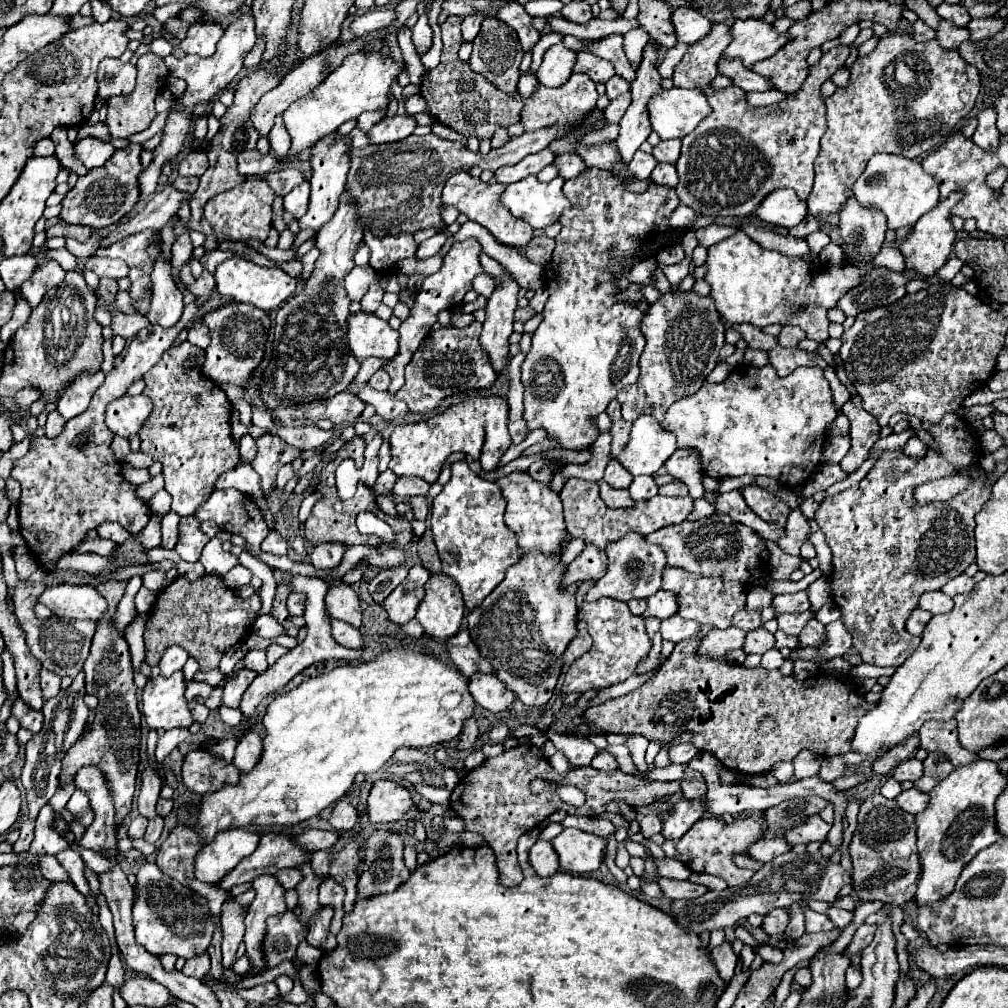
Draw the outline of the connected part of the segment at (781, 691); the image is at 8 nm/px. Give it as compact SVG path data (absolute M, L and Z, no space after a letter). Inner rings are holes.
M702 636L678 642L670 658L666 658L666 662L662 664L662 670L652 680L648 680L642 688L626 696L588 708L584 712L584 720L588 724L594 724L596 730L602 734L610 734L610 730L620 730L612 734L642 734L648 740L660 740L662 744L670 742L674 732L680 728L692 730L692 744L698 750L712 752L726 768L744 774L768 772L776 762L793 761L794 756L804 748L822 756L836 756L852 750L850 742L854 736L854 726L858 724L858 718L866 714L868 708L872 708L872 704L868 704L856 692L856 686L850 678L826 678L826 674L818 672L812 678L798 682L794 676L784 678L778 670L768 672L762 666L744 668L728 660L700 658L696 656L700 638ZM764 714L770 714L778 720L778 730L774 730L768 736L758 736L756 724Z

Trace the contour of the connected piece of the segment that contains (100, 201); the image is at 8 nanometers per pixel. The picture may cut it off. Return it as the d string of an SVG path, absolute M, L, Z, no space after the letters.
M128 144L126 148L114 150L104 166L92 168L86 176L78 178L76 186L64 196L60 204L60 220L68 224L84 224L90 228L108 228L120 222L138 202L138 174L142 172L140 152L140 144Z

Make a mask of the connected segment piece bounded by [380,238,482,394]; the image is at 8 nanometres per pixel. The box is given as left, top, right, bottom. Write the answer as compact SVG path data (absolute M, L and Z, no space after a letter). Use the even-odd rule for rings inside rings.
M468 238L468 240L458 242L458 244L452 244L450 252L444 256L442 268L436 274L424 278L422 288L416 292L416 300L414 300L410 316L398 328L398 332L400 332L400 350L398 350L398 354L394 358L386 360L384 366L380 368L380 370L386 370L390 374L390 378L392 378L390 388L388 388L390 394L396 394L402 388L402 384L404 384L404 366L410 362L412 354L418 350L418 346L422 344L422 340L426 338L426 334L430 334L434 322L438 320L438 312L446 310L446 308L452 308L454 304L462 302L464 294L472 286L472 278L482 272L482 266L480 266L480 260L478 260L480 252L482 252L482 246L474 238Z

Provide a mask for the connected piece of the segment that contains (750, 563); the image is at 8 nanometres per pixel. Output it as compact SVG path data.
M712 514L702 520L686 520L680 524L664 526L648 534L650 544L660 544L672 568L682 568L698 576L720 576L724 582L740 582L748 586L752 574L766 574L770 570L770 552L766 542L748 526L742 526L728 514Z

